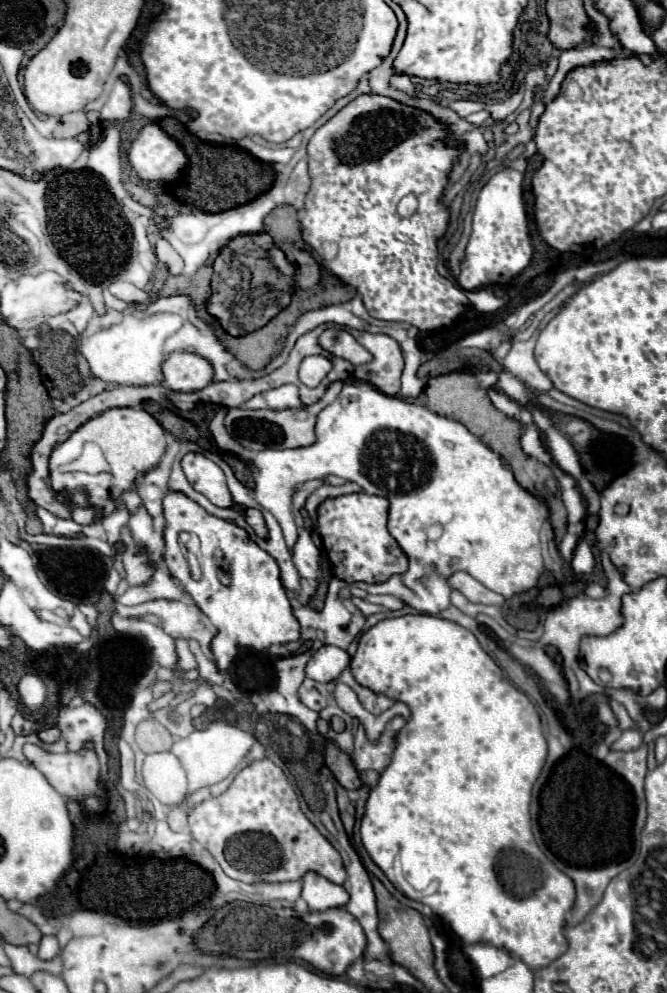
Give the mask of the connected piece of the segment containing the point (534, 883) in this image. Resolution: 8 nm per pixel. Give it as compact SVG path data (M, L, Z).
M412 613L376 623L372 629L368 629L360 637L358 649L356 649L356 655L352 657L350 667L360 685L366 685L372 691L380 691L390 699L402 701L412 711L410 721L404 725L404 729L398 735L398 745L394 749L392 763L380 773L380 779L376 787L370 789L370 795L366 801L360 835L368 855L384 871L384 875L390 879L390 883L398 891L402 891L410 899L426 903L438 917L442 917L448 923L448 927L464 943L496 945L498 949L504 949L512 953L512 957L524 961L532 971L548 967L556 957L564 955L568 949L568 941L564 937L564 925L566 925L566 913L572 909L572 903L574 903L574 885L566 873L560 873L560 869L556 869L556 865L552 865L552 861L544 857L544 853L538 849L532 835L530 793L536 777L540 775L540 769L546 761L546 751L548 751L546 739L542 733L542 723L534 705L522 691L518 691L512 683L508 683L508 679L504 679L500 667L480 647L478 639L468 629L452 621L444 621L440 614L430 616L424 613Z

